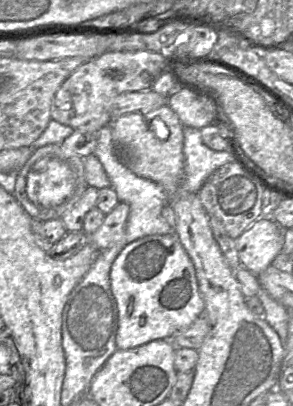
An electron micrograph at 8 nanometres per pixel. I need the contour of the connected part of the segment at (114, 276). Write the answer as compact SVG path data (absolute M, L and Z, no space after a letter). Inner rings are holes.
M176 233L148 235L126 245L111 266L110 287L118 309L116 347L120 350L132 349L153 340L169 340L201 316L205 308L194 265Z

